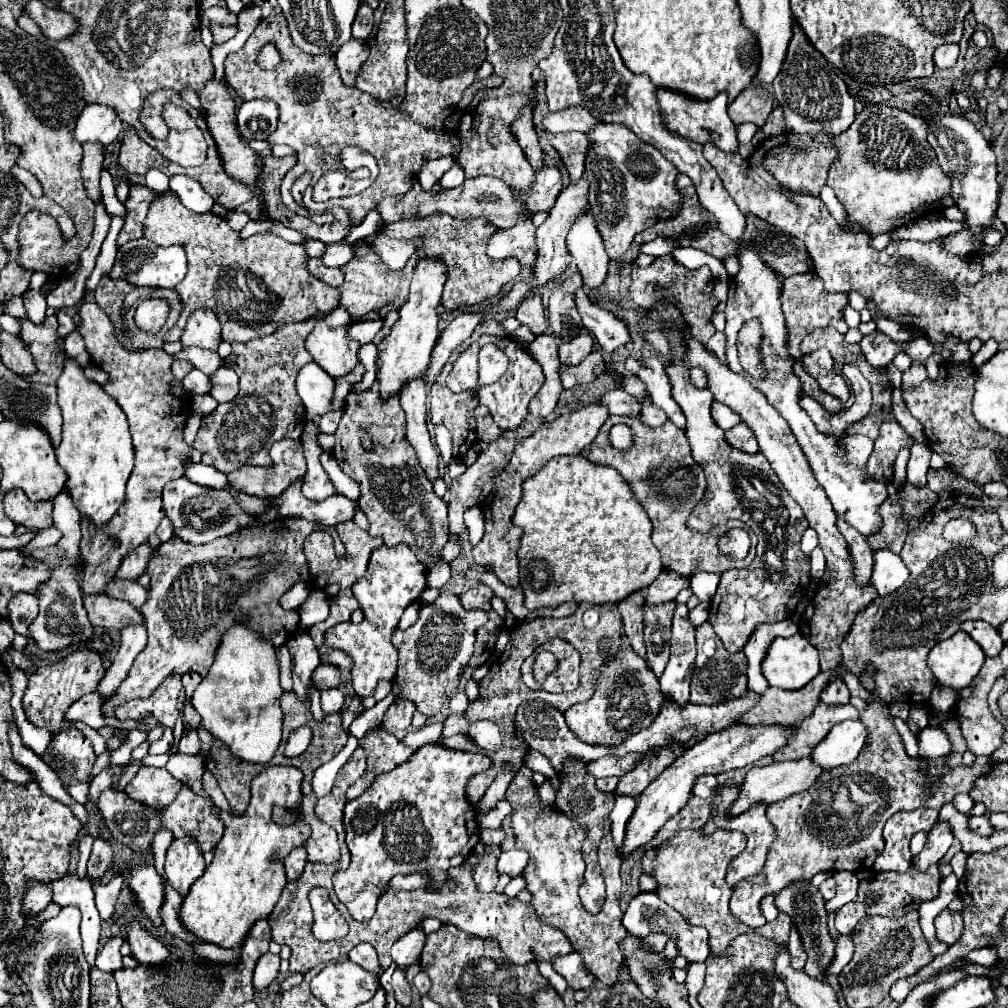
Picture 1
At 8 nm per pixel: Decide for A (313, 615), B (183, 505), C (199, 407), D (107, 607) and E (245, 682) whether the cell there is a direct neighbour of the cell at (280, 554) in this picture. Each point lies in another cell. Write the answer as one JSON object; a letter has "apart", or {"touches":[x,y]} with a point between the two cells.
{"A":{"touches":[299,619]},"B":{"touches":[212,539]},"C":"apart","D":{"touches":[143,616]},"E":{"touches":[225,635]}}

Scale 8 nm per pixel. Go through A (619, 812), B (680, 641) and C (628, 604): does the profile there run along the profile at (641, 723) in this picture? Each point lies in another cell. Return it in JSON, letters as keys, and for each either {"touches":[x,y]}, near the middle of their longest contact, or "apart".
{"A":"apart","B":{"touches":[659,690]},"C":{"touches":[632,646]}}

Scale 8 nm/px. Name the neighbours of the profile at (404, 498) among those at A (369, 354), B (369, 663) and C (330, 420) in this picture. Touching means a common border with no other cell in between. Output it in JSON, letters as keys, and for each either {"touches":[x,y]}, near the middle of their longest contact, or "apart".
{"A":{"touches":[361,390]},"B":{"touches":[410,550]},"C":{"touches":[339,420]}}

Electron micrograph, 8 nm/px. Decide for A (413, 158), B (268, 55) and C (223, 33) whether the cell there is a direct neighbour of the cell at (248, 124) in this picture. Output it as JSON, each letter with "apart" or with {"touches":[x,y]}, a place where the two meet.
{"A":{"touches":[276,106]},"B":"apart","C":"apart"}

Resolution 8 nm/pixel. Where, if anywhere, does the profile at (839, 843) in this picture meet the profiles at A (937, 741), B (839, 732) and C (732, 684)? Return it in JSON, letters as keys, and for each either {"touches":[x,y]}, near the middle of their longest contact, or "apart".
{"A":{"touches":[948,742]},"B":{"touches":[858,753]},"C":"apart"}

